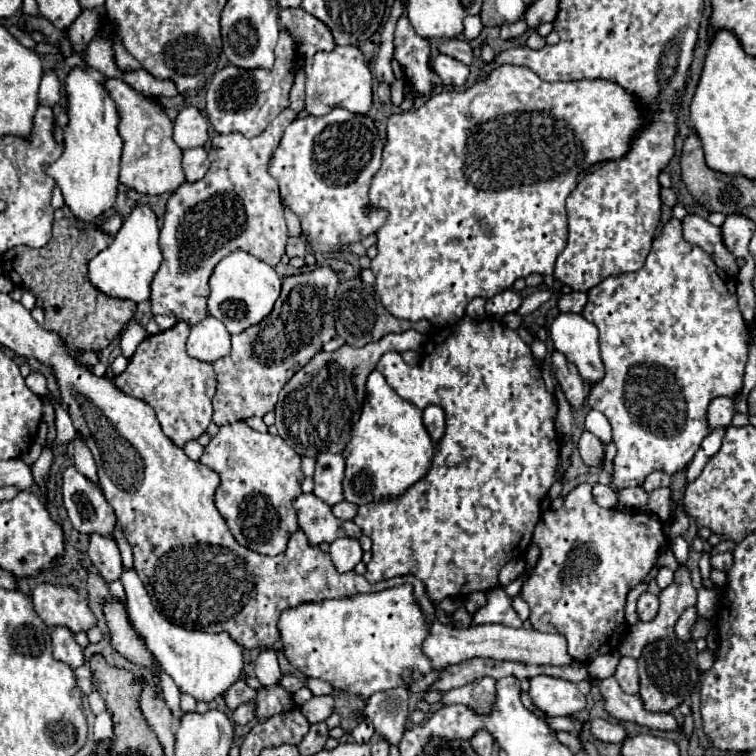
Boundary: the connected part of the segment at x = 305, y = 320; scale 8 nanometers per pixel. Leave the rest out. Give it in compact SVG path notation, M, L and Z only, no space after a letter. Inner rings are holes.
M330 267L284 277L282 293L272 313L258 325L232 337L232 351L214 363L218 389L214 395L214 423L228 425L248 417L264 417L274 409L278 393L322 345L336 337L334 315L326 315L338 287L338 275Z

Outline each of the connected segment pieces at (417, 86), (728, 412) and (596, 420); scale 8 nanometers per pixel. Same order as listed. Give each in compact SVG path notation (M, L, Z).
M402 15L396 25L394 59L402 65L406 83L412 87L416 97L424 97L432 93L436 85L440 85L438 75L430 67L430 59L432 59L430 41L416 35L410 29L406 15Z
M718 397L712 399L708 407L708 423L712 429L716 427L728 427L732 423L736 409L734 409L734 399L732 397Z
M592 409L592 411L586 415L586 429L588 429L590 433L594 433L602 443L610 443L610 441L612 441L610 423L608 423L608 419L606 419L600 411L596 411L596 409Z

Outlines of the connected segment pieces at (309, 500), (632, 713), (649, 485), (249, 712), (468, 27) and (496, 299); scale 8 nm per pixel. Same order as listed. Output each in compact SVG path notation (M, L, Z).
M300 493L292 505L298 513L300 529L306 533L308 543L314 547L320 543L332 543L338 537L358 539L362 535L354 521L340 521L334 517L332 509L314 493Z
M614 676L606 677L606 679L590 679L590 683L598 685L602 697L604 697L604 709L618 721L628 721L628 723L636 723L642 727L650 727L650 729L660 729L660 731L684 731L684 725L678 725L676 717L672 713L652 713L644 709L644 703L640 699L640 695L628 695L620 689L618 681Z
M654 471L654 473L650 473L650 475L644 479L644 483L642 483L642 489L644 489L646 493L652 493L652 491L658 489L658 487L670 487L670 475L668 475L668 473L664 473L664 471Z
M242 703L234 709L234 715L232 715L232 721L236 725L246 725L254 719L254 703Z
M466 17L463 21L464 35L468 41L476 39L482 31L482 21L480 17Z
M506 289L486 301L486 313L494 317L504 317L506 313L516 311L520 305L522 305L521 295L514 293L512 289Z

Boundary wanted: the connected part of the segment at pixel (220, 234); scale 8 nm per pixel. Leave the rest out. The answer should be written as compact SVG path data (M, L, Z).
M284 109L258 137L244 137L242 133L228 133L216 135L212 139L212 147L208 151L210 169L202 181L184 183L176 189L168 201L164 225L160 231L160 251L162 251L162 265L152 281L152 313L158 315L174 315L180 321L186 321L190 327L198 325L204 317L208 317L206 301L208 301L208 279L220 259L230 255L236 249L242 249L256 259L276 267L280 257L284 255L288 231L284 223L284 209L278 195L278 183L268 173L268 161L272 151L278 147L284 129L296 119L292 109Z

